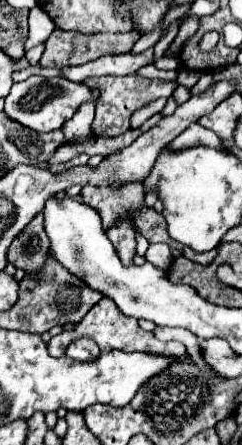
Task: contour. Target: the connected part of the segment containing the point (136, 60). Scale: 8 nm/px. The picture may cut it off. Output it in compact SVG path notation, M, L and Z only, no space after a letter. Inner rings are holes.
M146 49L144 53L126 53L126 55L110 55L100 57L92 63L84 63L80 67L62 69L62 75L70 81L84 81L86 77L100 77L100 75L130 75L136 73L140 67L154 63L154 49Z

